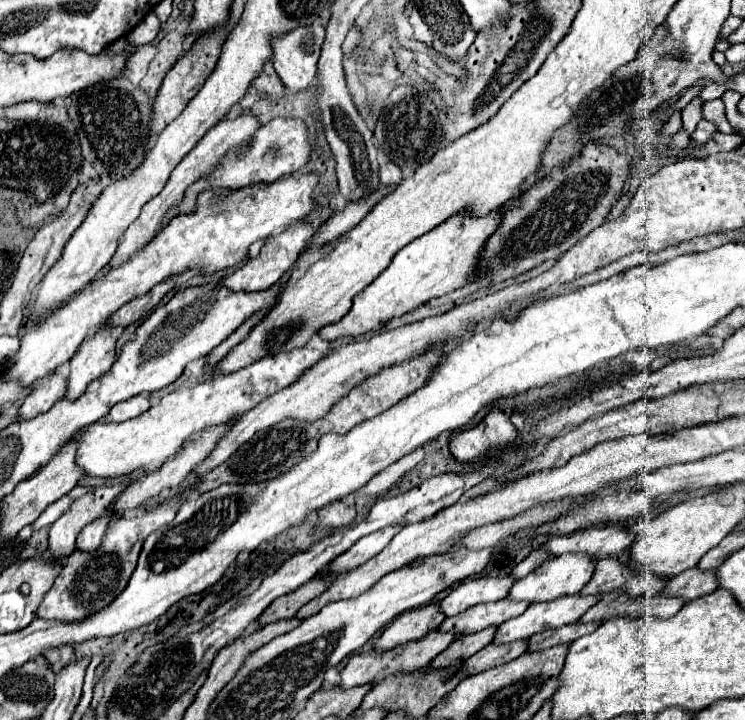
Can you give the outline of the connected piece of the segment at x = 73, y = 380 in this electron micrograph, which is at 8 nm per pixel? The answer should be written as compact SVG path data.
M103 322L97 330L93 330L79 346L77 354L71 358L71 374L69 374L69 388L65 398L75 400L79 398L91 380L103 376L111 364L115 362L115 342L117 334L109 330Z

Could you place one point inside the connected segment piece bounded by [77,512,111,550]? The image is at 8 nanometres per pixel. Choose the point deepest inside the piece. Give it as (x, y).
(89, 538)

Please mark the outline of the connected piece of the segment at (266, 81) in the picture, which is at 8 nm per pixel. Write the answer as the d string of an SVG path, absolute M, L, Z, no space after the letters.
M265 62L263 64L263 72L253 80L253 86L259 90L259 92L267 92L267 94L277 94L281 96L285 86L281 82L281 78L277 78L275 70L273 70L273 64L271 62Z

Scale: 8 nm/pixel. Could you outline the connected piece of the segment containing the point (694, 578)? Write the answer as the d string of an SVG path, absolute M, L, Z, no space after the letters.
M695 566L673 576L665 586L665 594L677 594L685 598L685 602L689 602L693 598L711 594L717 586L719 582L717 582L715 570L697 570Z

